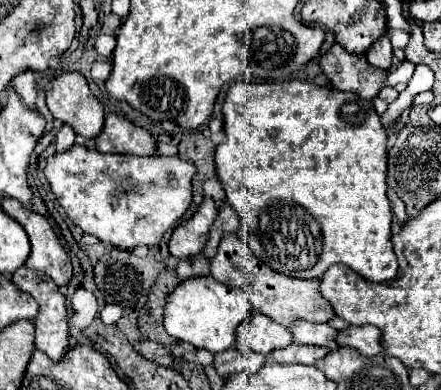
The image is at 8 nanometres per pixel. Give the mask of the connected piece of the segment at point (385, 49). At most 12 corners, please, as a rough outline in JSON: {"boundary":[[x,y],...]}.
{"boundary":[[383,34],[365,56],[373,68],[389,72],[393,60],[389,36]]}

